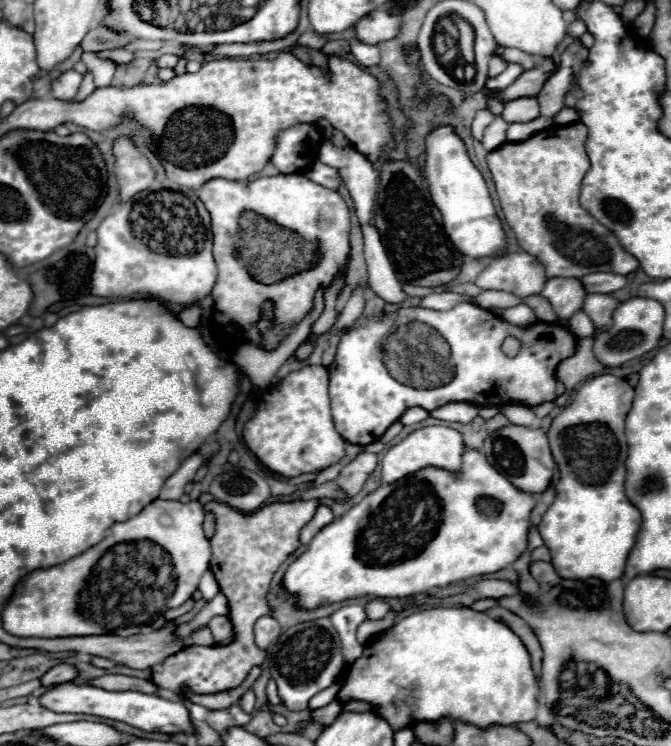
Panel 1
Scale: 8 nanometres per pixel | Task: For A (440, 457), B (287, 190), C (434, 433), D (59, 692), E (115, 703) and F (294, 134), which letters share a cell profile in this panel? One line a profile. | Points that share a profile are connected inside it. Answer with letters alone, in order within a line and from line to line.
A C
B
D E
F

